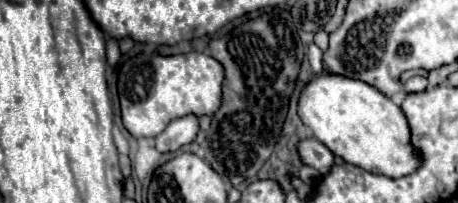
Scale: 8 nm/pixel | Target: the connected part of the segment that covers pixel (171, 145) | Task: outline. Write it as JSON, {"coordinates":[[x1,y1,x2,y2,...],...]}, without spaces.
{"coordinates":[[181,117,167,125,167,129,155,137,155,147,159,153,173,153,183,145,191,143,199,131,197,117]]}

